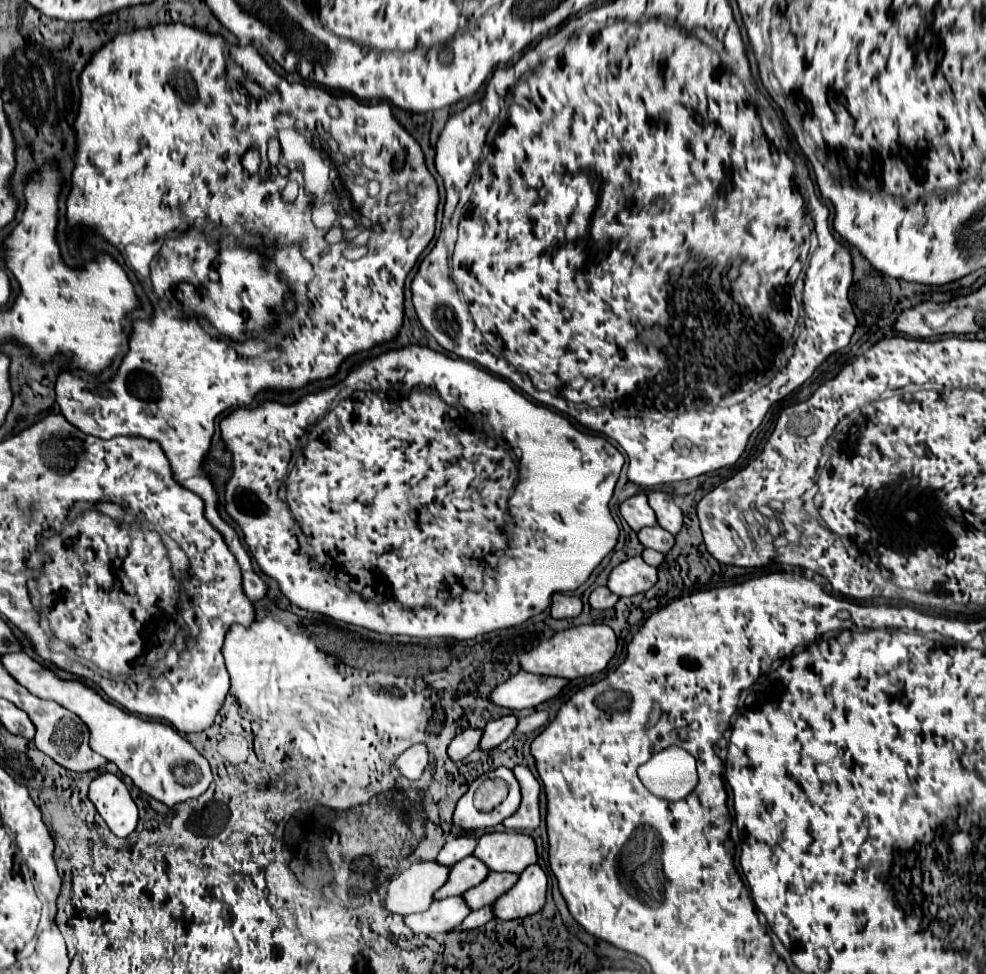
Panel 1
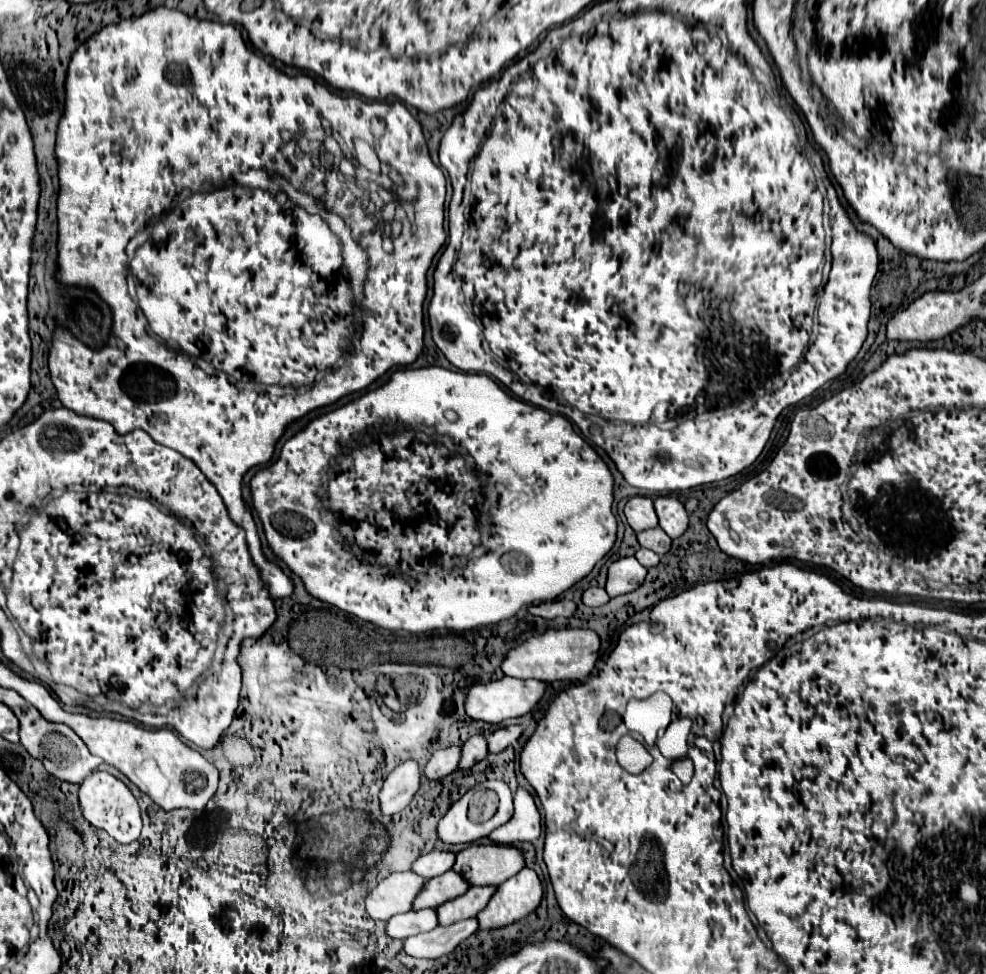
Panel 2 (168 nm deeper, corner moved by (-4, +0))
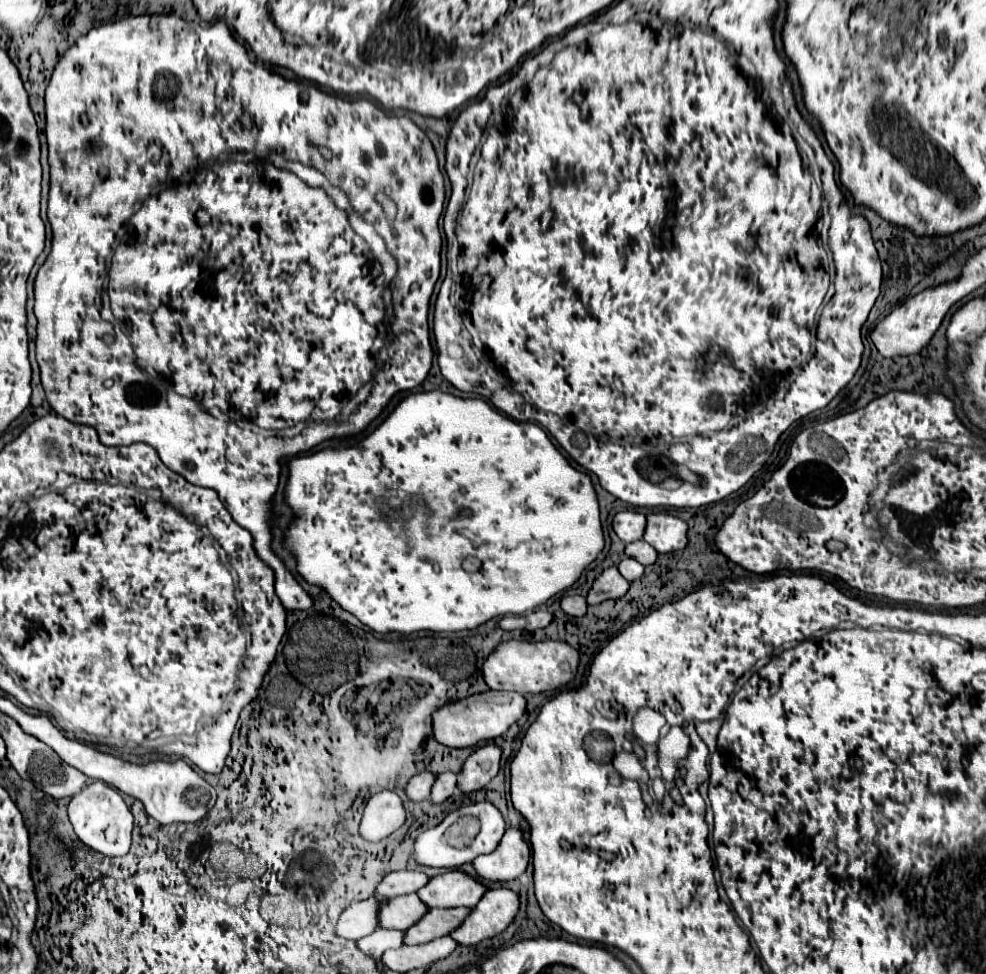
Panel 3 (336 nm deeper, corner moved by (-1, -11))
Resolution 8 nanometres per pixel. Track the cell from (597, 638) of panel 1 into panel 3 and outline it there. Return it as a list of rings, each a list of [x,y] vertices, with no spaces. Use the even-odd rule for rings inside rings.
[[[508,640],[496,646],[490,656],[482,664],[482,676],[490,690],[514,690],[518,694],[536,694],[546,690],[556,690],[568,684],[576,676],[578,668],[578,650],[574,650],[566,642],[528,642],[524,640]]]

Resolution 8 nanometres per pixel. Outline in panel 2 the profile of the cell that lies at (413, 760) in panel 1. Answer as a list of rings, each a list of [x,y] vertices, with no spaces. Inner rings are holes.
[[[409,759],[403,765],[395,767],[385,779],[379,795],[383,815],[393,815],[403,811],[417,793],[419,781],[421,781],[421,769],[417,761]]]

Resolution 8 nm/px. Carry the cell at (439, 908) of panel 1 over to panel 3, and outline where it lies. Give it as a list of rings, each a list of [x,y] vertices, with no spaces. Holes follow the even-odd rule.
[[[376,930],[376,932],[356,940],[356,948],[370,958],[380,958],[384,954],[384,950],[400,948],[402,938],[404,938],[404,932],[400,932],[400,930]]]

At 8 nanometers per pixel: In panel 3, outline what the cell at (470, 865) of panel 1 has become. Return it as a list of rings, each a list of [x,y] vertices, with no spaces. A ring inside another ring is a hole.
[[[404,894],[404,896],[394,896],[388,898],[380,904],[378,908],[378,918],[380,918],[380,928],[388,930],[408,930],[420,916],[426,912],[424,904],[416,894]]]

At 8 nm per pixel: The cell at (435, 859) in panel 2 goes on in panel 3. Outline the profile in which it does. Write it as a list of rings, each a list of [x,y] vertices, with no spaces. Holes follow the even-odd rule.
[[[400,870],[400,872],[390,872],[386,874],[378,888],[376,888],[376,896],[382,898],[392,898],[392,896],[400,896],[400,894],[412,894],[416,890],[420,890],[430,878],[422,872],[414,872],[414,870]]]

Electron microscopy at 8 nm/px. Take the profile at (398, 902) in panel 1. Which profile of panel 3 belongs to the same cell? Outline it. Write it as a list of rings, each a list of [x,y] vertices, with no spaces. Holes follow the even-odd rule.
[[[368,898],[364,902],[356,902],[348,906],[336,922],[336,928],[334,928],[336,936],[346,938],[346,940],[358,940],[374,932],[378,928],[376,912],[378,912],[380,902],[382,898]]]

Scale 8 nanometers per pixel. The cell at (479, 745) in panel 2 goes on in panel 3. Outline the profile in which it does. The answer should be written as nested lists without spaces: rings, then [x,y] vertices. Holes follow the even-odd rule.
[[[444,772],[444,774],[436,776],[436,780],[434,780],[430,800],[432,800],[432,804],[442,804],[450,796],[454,796],[454,792],[456,792],[456,774]]]

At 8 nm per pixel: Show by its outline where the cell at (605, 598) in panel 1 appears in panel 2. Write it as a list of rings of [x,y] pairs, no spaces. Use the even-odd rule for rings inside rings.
[[[589,587],[589,589],[583,593],[583,603],[585,603],[587,607],[603,607],[603,605],[607,605],[609,599],[611,599],[611,597],[609,597],[607,591],[601,589],[601,587]]]

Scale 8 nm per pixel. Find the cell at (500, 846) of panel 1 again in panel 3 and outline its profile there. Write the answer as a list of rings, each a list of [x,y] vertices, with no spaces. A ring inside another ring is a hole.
[[[450,870],[430,878],[430,882],[416,894],[426,908],[474,908],[482,898],[484,890],[486,886],[470,874]]]

